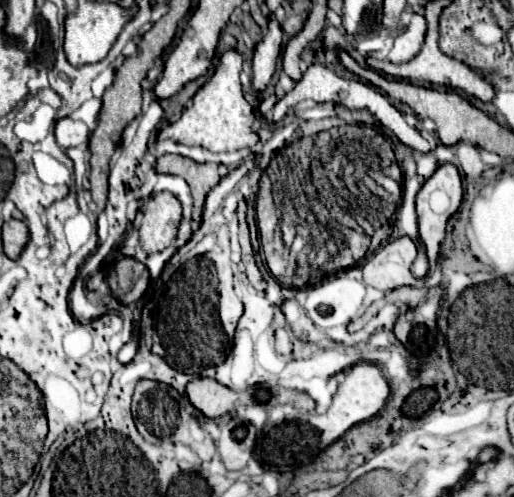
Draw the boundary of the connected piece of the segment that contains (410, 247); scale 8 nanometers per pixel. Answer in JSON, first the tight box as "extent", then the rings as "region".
{"extent":[363,236,423,290],"region":[[[409,236],[397,238],[363,264],[363,278],[377,290],[393,290],[399,286],[421,288],[423,280],[413,278],[409,272],[415,258],[417,244]]]}

